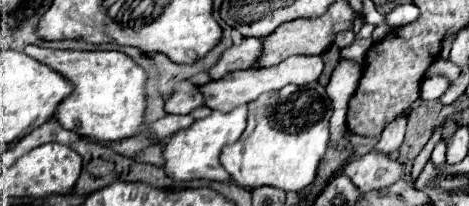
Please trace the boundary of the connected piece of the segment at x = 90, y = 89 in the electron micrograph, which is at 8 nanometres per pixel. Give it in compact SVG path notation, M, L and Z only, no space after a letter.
M26 46L24 52L34 60L60 72L60 76L64 76L72 84L70 96L62 100L62 104L54 112L56 122L62 124L66 130L72 130L80 136L98 142L112 142L112 140L122 140L132 134L138 134L146 128L144 122L146 72L140 66L136 66L134 60L128 58L124 52L48 50L40 46Z

